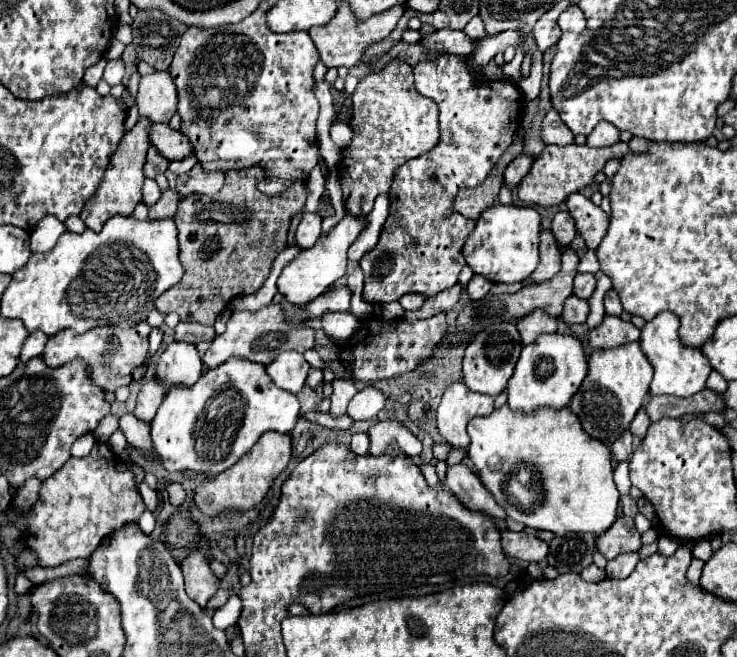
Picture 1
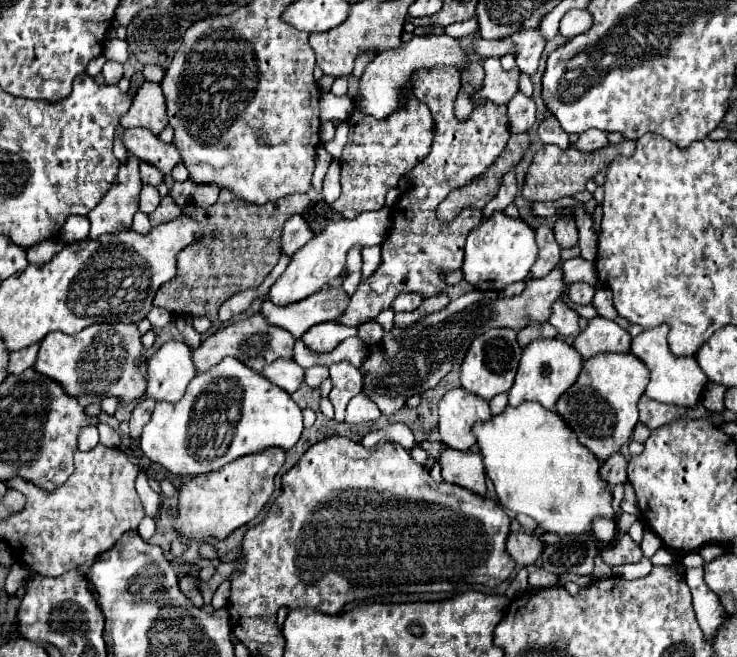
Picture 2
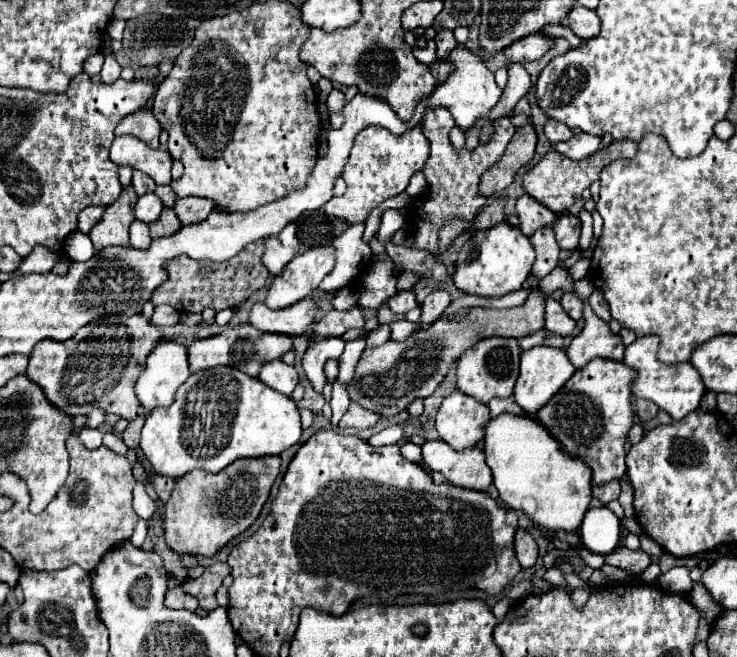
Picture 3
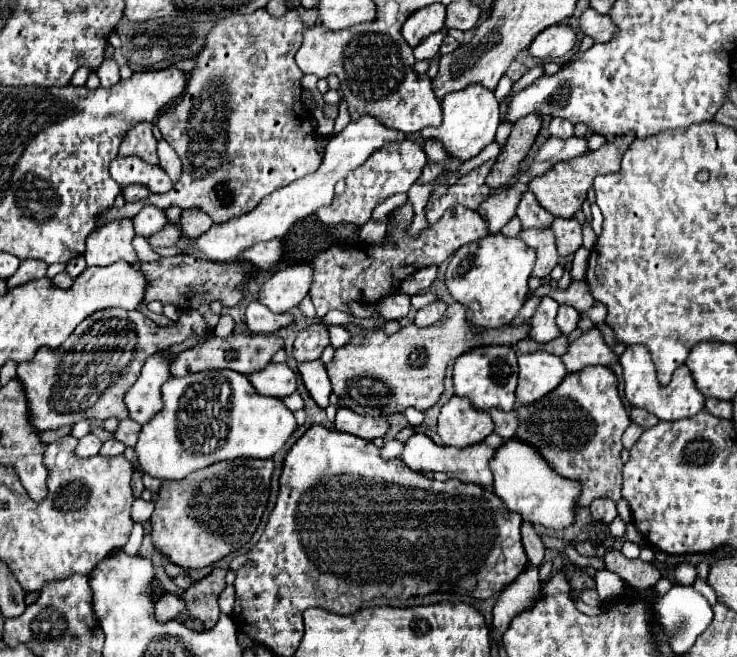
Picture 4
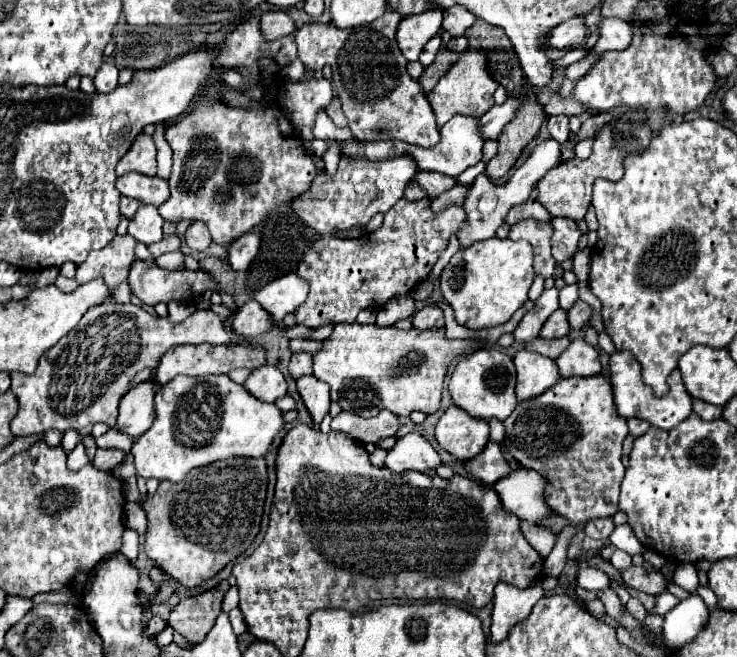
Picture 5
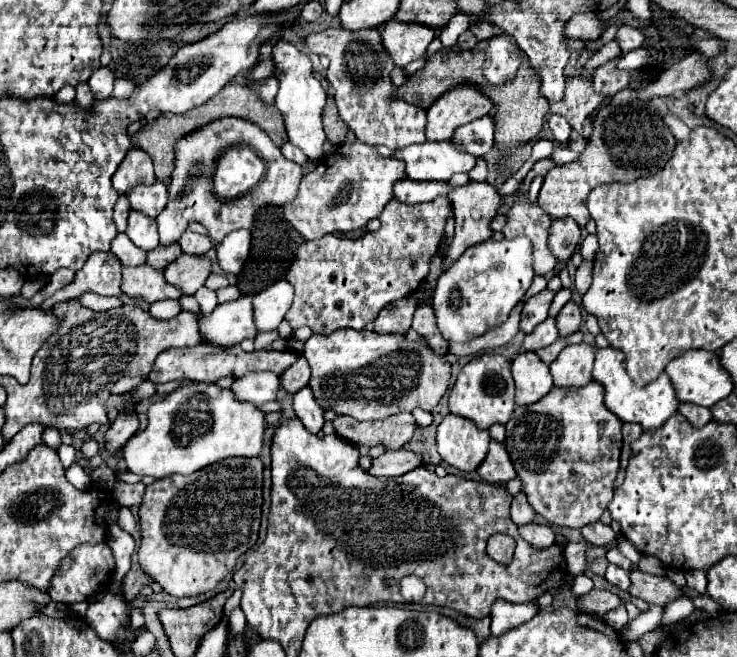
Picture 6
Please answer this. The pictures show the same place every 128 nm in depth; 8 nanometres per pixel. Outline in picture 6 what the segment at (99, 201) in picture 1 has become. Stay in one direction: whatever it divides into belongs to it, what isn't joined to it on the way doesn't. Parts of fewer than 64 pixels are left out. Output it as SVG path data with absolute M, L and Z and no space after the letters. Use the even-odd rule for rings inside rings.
M96 252L88 258L84 268L76 272L74 282L58 290L54 296L46 298L40 306L34 308L50 308L58 300L80 298L86 292L94 292L100 296L120 296L120 280L122 280L122 266L110 252Z

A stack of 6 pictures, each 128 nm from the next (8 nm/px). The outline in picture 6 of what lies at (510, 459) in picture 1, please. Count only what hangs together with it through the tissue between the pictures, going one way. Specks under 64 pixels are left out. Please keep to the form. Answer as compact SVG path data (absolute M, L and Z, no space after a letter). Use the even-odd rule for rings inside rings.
M522 492L512 500L510 512L512 512L512 522L518 524L518 526L532 522L534 516L536 516L536 512L530 508L530 504L528 504L528 500L522 496Z

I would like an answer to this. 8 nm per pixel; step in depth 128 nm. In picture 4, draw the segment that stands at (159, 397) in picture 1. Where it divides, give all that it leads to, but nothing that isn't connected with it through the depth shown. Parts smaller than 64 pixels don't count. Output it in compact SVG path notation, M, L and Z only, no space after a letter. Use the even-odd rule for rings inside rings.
M120 420L114 432L114 438L126 446L134 446L138 440L138 434L140 434L140 424L136 424L134 420Z

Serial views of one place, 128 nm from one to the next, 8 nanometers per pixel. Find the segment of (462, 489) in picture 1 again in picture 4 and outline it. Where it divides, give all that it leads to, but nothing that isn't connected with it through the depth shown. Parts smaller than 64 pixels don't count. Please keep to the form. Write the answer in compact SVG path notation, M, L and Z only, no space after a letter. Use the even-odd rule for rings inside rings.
M416 432L404 442L404 450L400 454L400 460L416 472L446 472L450 478L458 478L464 482L478 484L482 488L492 486L492 472L488 468L488 460L494 456L494 448L486 446L484 442L468 448L450 448L450 446L438 446L428 436Z

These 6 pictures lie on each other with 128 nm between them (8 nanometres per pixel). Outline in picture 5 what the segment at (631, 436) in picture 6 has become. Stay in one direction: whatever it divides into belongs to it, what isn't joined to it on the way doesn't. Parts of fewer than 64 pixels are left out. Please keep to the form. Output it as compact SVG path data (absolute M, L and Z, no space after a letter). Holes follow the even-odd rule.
M630 418L628 420L628 434L634 436L634 438L644 434L648 428L650 428L650 424L646 420L640 420L640 418Z

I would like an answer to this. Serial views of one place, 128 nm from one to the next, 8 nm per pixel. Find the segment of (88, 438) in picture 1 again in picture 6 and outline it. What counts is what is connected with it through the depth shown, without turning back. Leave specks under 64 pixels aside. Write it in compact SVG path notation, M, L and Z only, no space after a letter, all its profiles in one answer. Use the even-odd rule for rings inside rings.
M74 464L72 468L66 470L66 478L74 488L80 488L80 490L88 488L88 484L90 484L90 476L78 464Z

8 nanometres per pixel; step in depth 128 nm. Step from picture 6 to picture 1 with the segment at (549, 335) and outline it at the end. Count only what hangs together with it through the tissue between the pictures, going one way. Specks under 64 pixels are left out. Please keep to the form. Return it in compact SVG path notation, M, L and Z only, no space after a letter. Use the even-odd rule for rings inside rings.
M578 274L574 280L574 296L588 300L596 288L596 280L592 274Z

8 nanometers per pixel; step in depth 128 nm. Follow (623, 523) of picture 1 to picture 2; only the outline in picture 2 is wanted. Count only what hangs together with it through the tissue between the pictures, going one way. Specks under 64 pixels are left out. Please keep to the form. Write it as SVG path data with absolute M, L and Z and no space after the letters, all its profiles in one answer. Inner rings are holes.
M618 534L616 542L612 546L600 550L600 556L608 566L616 566L616 564L640 562L642 560L642 550L640 550L638 544L632 542L632 538L628 534Z

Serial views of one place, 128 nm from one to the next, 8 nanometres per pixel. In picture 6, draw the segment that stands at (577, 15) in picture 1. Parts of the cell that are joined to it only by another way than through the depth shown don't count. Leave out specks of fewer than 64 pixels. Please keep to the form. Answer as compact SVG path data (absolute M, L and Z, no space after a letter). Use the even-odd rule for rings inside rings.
M624 24L624 26L618 30L616 40L620 42L620 50L622 50L622 52L630 52L630 50L636 50L636 48L644 46L646 36L644 36L642 30L636 30L636 28Z

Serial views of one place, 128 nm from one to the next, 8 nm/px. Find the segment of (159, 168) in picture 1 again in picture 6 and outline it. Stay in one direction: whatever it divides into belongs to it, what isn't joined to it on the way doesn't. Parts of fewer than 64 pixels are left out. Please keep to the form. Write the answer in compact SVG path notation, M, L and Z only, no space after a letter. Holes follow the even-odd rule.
M120 196L118 202L116 202L116 206L114 206L114 224L116 224L118 232L124 232L126 230L128 214L130 214L130 204L128 204L126 196Z

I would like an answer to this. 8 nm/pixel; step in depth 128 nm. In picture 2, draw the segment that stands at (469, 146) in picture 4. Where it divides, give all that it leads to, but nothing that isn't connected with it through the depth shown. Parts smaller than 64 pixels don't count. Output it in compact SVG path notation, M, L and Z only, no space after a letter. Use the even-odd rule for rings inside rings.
M414 36L410 42L404 42L398 50L386 50L380 56L376 56L362 72L358 92L356 92L356 106L366 112L368 116L374 116L378 120L388 118L392 112L398 112L406 102L400 100L402 90L400 86L404 80L412 78L412 72L418 68L456 68L458 72L466 70L468 66L468 54L460 46L456 38L450 36Z

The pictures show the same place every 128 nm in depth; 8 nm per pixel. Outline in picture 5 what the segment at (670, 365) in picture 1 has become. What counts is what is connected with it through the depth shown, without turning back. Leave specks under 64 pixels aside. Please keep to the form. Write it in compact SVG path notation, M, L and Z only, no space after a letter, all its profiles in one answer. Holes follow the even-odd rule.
M626 350L614 352L610 356L608 364L610 364L610 382L612 382L612 392L614 392L614 404L616 404L616 410L622 418L636 416L636 418L650 422L656 428L668 430L668 428L674 428L676 424L680 424L692 412L692 398L686 392L686 388L682 384L682 376L678 370L672 370L668 376L668 392L664 396L654 396L652 388L648 388L642 382L640 364Z

